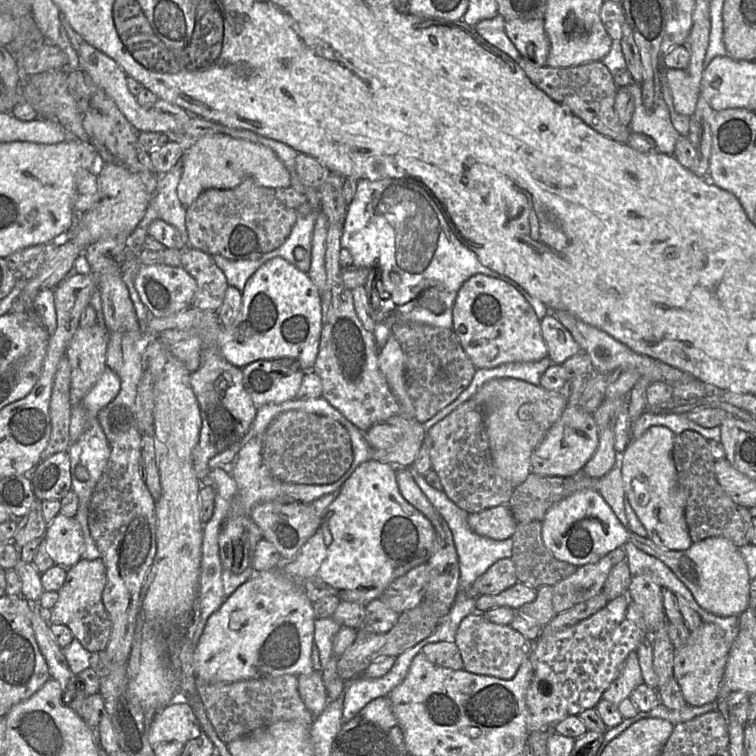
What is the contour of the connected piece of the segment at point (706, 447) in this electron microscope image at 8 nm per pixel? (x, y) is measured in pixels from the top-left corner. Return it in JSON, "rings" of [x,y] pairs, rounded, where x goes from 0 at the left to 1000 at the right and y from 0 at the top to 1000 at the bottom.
{"rings":[[[906,569],[894,575],[889,604],[896,623],[898,642],[907,649],[906,685],[917,718],[940,710],[956,710],[966,714],[975,725],[992,720],[995,683],[991,673],[972,665],[951,640],[944,622],[946,607],[937,582],[923,571]]]}

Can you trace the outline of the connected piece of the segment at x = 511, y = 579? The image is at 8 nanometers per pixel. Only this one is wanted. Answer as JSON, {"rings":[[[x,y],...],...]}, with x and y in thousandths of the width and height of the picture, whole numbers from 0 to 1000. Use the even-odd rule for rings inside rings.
{"rings":[[[665,738],[655,743],[635,761],[626,776],[634,787],[660,784],[685,770],[680,743],[676,738]]]}

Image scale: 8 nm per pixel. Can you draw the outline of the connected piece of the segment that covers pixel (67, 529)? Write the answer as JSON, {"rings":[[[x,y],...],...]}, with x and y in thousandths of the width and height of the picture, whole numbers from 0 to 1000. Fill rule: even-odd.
{"rings":[[[75,680],[58,706],[61,724],[73,747],[93,751],[108,739],[111,712],[98,684]]]}

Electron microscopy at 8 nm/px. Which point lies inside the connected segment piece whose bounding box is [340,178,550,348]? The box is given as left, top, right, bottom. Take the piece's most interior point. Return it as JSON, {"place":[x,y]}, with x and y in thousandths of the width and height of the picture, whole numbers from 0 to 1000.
{"place":[521,298]}

